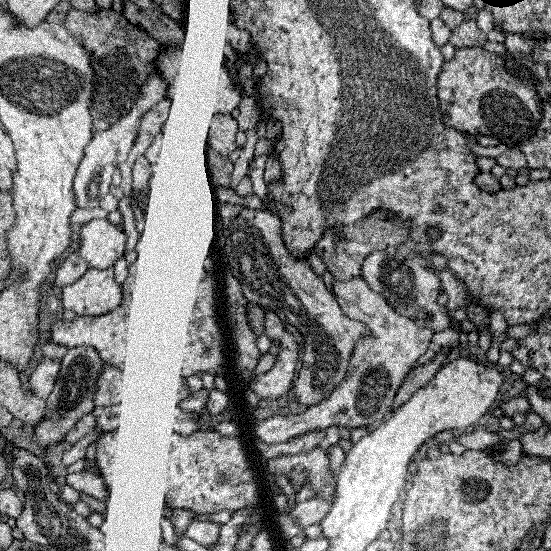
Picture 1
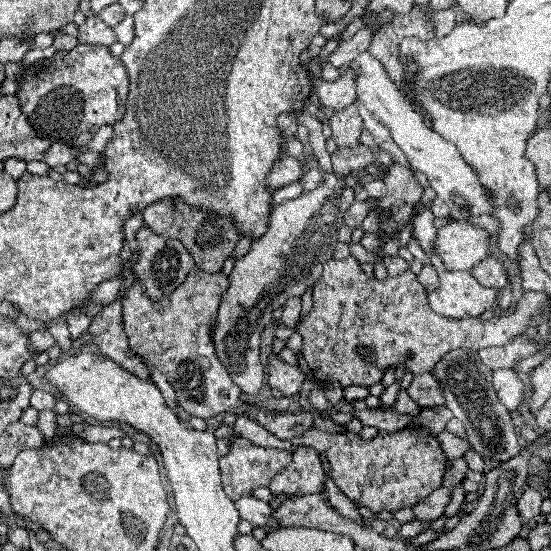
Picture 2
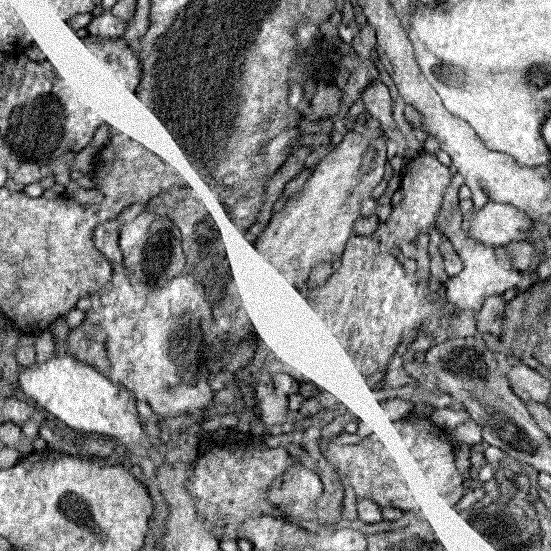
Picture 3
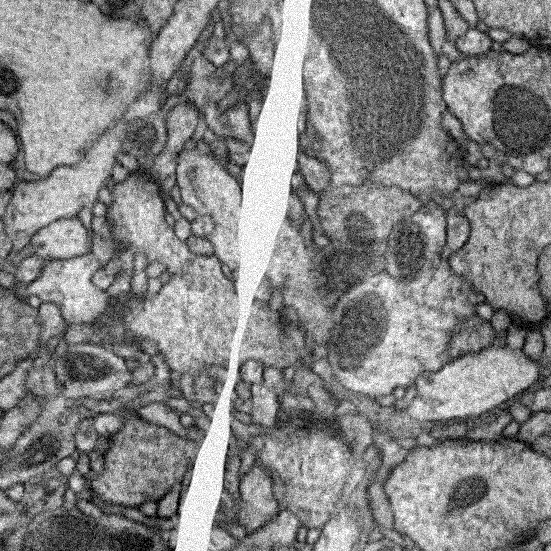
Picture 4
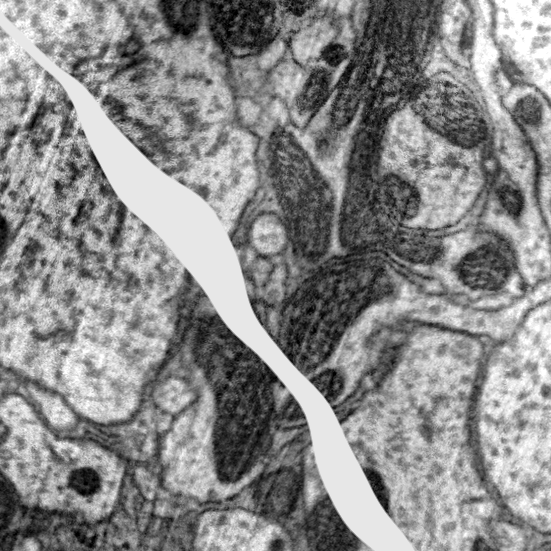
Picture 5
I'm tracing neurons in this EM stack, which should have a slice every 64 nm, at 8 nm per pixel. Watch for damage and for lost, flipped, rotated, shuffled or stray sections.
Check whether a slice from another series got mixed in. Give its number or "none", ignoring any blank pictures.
5

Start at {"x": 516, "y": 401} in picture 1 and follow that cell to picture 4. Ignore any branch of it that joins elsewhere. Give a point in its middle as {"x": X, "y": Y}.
{"x": 546, "y": 401}

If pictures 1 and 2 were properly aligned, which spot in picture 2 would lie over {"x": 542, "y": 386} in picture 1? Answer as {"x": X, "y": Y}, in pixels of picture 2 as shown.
{"x": 20, "y": 383}

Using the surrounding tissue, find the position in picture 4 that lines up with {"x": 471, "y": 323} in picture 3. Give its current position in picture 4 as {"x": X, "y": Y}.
{"x": 71, "y": 330}

